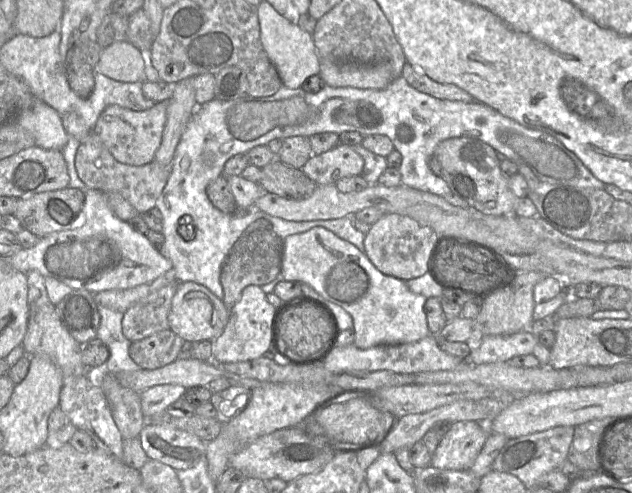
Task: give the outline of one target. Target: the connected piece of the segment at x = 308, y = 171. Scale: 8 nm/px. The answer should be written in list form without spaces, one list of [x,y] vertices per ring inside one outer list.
[[[338,144],[331,150],[312,156],[302,171],[317,185],[335,184],[339,179],[361,175],[364,160],[351,146]]]

